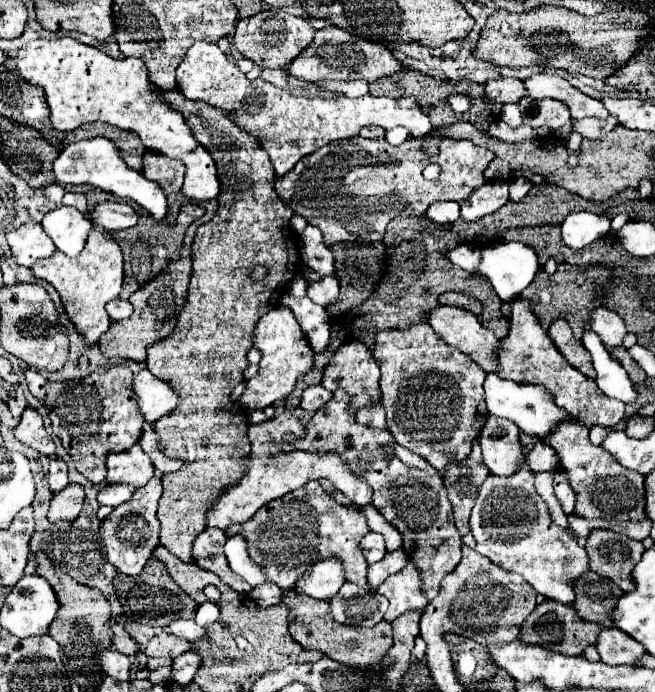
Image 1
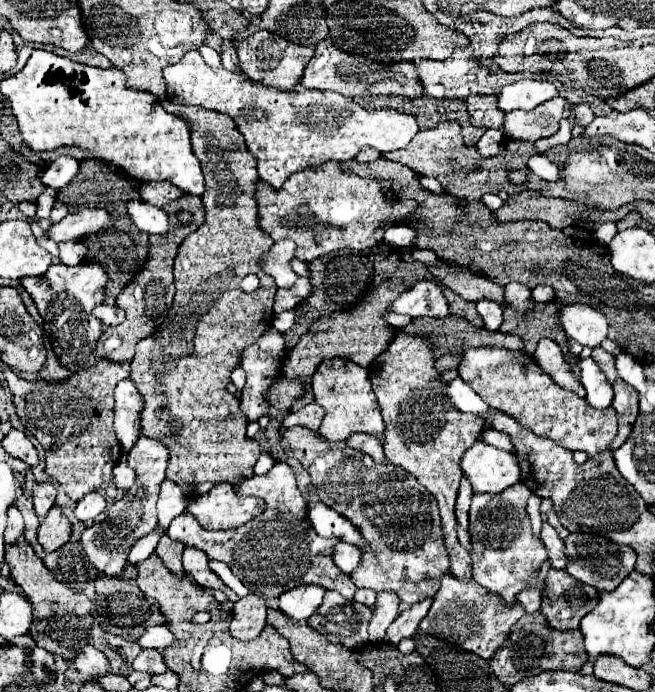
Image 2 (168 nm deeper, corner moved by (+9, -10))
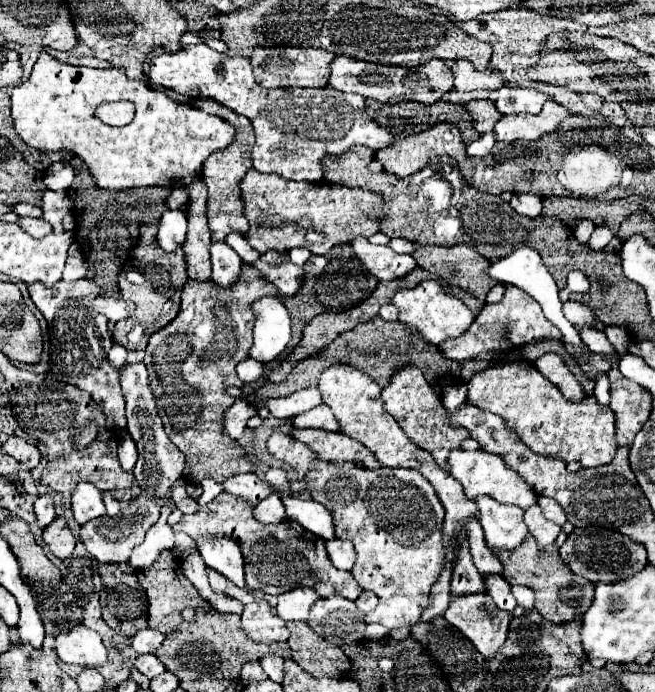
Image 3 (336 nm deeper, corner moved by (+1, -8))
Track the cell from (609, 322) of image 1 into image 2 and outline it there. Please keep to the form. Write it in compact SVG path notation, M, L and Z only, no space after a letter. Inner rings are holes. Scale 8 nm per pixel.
M573 303L561 307L561 323L569 337L577 339L581 345L597 347L603 339L607 339L607 319L601 311L593 309L591 305Z

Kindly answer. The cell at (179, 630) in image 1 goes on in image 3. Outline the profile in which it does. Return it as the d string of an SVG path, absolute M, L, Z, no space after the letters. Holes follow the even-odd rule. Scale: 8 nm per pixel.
M143 629L143 631L137 631L133 635L133 649L139 653L139 655L145 655L145 653L155 653L165 641L165 635L155 631L155 629Z

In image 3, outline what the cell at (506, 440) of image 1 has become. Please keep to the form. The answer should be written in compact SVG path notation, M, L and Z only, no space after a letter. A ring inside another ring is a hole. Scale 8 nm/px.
M457 449L449 455L449 465L451 465L451 475L463 485L463 491L469 499L477 499L479 495L489 495L499 503L513 503L523 509L535 503L537 495L533 493L533 489L525 481L521 481L519 473L513 473L513 469L509 469L505 461L501 461L501 457L493 453L485 453L483 449L479 451Z

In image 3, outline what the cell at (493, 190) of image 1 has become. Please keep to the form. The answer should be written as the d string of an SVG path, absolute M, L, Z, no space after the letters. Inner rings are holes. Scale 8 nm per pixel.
M519 193L519 195L513 195L509 203L521 215L527 215L527 217L539 217L541 215L541 197Z

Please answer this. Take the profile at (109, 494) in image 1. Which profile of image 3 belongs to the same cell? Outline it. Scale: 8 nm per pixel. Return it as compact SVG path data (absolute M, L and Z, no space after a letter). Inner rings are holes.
M89 483L77 485L77 489L71 497L71 505L73 505L75 521L81 525L95 519L95 517L105 515L103 493L95 485L89 485Z

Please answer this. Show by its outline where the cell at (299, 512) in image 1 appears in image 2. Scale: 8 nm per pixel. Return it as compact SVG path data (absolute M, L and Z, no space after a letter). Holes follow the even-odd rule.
M277 461L275 467L267 475L253 475L243 479L241 483L233 485L237 495L253 495L266 502L265 513L257 519L229 531L207 531L201 527L197 519L189 513L181 513L169 525L169 537L181 541L185 547L197 547L209 555L209 559L229 563L235 577L249 587L251 593L263 597L279 597L281 593L309 583L319 583L315 577L321 577L321 587L339 591L347 601L353 599L357 587L349 579L349 575L341 573L331 555L337 539L323 539L319 537L305 511L305 499L301 497L295 485L295 473L287 463Z

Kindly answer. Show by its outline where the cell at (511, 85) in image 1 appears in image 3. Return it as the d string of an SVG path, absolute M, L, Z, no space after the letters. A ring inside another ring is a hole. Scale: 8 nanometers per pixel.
M475 99L475 101L469 101L465 107L473 117L477 133L481 135L489 133L497 125L497 121L503 117L501 113L497 113L497 107L493 105L491 99Z

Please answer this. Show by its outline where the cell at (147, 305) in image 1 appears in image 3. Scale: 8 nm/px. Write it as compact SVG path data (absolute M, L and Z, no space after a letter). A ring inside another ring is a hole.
M153 225L141 229L139 245L133 251L133 259L123 267L121 277L119 277L119 291L123 299L131 299L137 307L133 317L115 323L113 329L113 341L117 345L123 345L129 351L143 351L147 347L147 335L153 331L159 331L167 323L175 319L179 313L179 303L181 303L181 291L187 281L187 269L185 269L185 253L183 247L165 253L155 239L157 231Z

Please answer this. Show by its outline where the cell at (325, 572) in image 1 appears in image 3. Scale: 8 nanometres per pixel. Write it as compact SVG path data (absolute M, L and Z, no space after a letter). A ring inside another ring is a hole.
M299 587L277 597L277 615L283 621L307 621L313 603L317 601L317 591L309 587Z

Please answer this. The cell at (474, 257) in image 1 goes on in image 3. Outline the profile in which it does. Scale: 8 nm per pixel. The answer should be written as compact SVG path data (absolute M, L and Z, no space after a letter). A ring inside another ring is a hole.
M405 237L391 239L391 249L397 251L397 253L413 253L415 247L417 247L417 243L411 241L411 239L405 239Z

